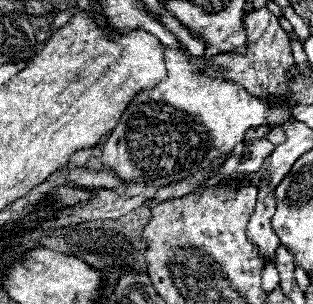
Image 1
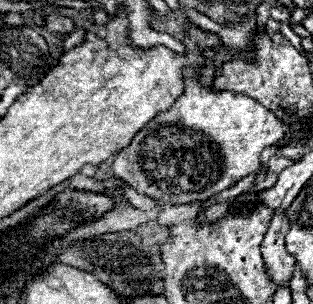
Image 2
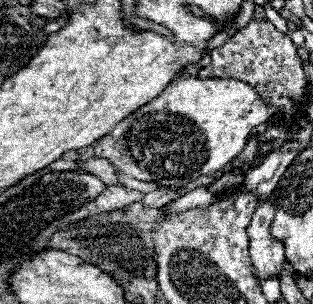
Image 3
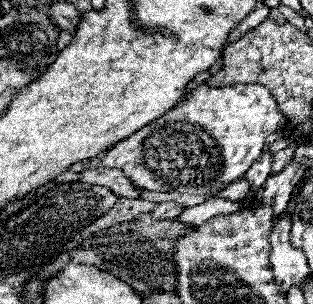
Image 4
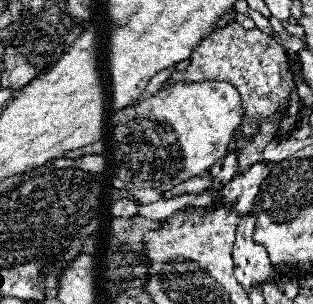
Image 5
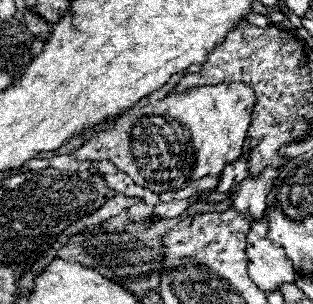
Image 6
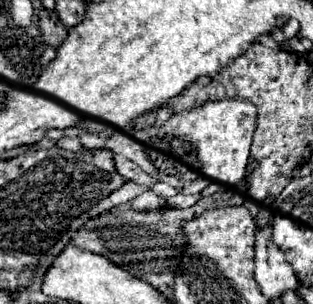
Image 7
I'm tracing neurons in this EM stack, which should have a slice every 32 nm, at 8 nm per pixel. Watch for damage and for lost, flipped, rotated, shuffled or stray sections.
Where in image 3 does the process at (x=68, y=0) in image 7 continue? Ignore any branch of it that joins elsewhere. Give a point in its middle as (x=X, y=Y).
(x=51, y=8)

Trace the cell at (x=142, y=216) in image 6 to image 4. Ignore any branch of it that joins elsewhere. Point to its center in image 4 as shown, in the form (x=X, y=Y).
(x=166, y=210)

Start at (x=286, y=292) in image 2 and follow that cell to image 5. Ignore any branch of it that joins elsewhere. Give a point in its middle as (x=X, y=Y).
(x=256, y=296)

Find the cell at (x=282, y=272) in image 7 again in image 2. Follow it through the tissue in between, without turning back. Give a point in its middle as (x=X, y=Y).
(x=280, y=263)

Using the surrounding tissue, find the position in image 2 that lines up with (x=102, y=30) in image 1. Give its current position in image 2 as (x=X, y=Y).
(x=123, y=53)

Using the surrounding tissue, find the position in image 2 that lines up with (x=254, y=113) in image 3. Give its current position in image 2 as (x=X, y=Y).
(x=265, y=132)

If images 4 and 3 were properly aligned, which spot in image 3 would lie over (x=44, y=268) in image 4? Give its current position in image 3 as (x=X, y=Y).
(x=21, y=256)

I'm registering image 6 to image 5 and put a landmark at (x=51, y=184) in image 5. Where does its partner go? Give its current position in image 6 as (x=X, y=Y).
(x=33, y=184)

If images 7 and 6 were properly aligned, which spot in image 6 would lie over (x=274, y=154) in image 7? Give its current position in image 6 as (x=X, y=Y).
(x=272, y=132)

